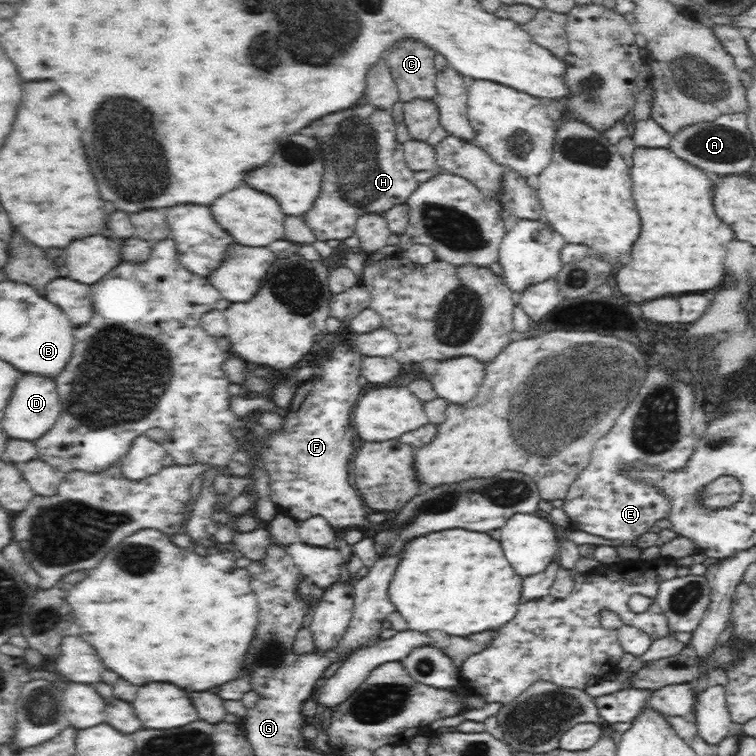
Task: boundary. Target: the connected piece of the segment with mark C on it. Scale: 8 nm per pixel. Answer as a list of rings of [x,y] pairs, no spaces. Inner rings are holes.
[[[400,43],[382,58],[389,66],[399,91],[399,100],[410,103],[414,99],[432,101],[437,95],[438,71],[434,65],[435,52],[422,43]]]

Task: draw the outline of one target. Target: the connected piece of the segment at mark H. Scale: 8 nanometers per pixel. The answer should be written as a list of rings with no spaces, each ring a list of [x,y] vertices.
[[[363,103],[325,116],[304,128],[304,136],[312,134],[320,140],[320,148],[324,152],[324,158],[328,160],[319,197],[312,205],[312,212],[308,212],[308,216],[302,216],[318,240],[342,241],[355,236],[355,224],[360,216],[368,212],[384,214],[396,204],[404,203],[420,186],[420,182],[416,181],[416,174],[406,165],[404,145],[396,141],[396,129],[397,123],[391,111],[382,111]]]

